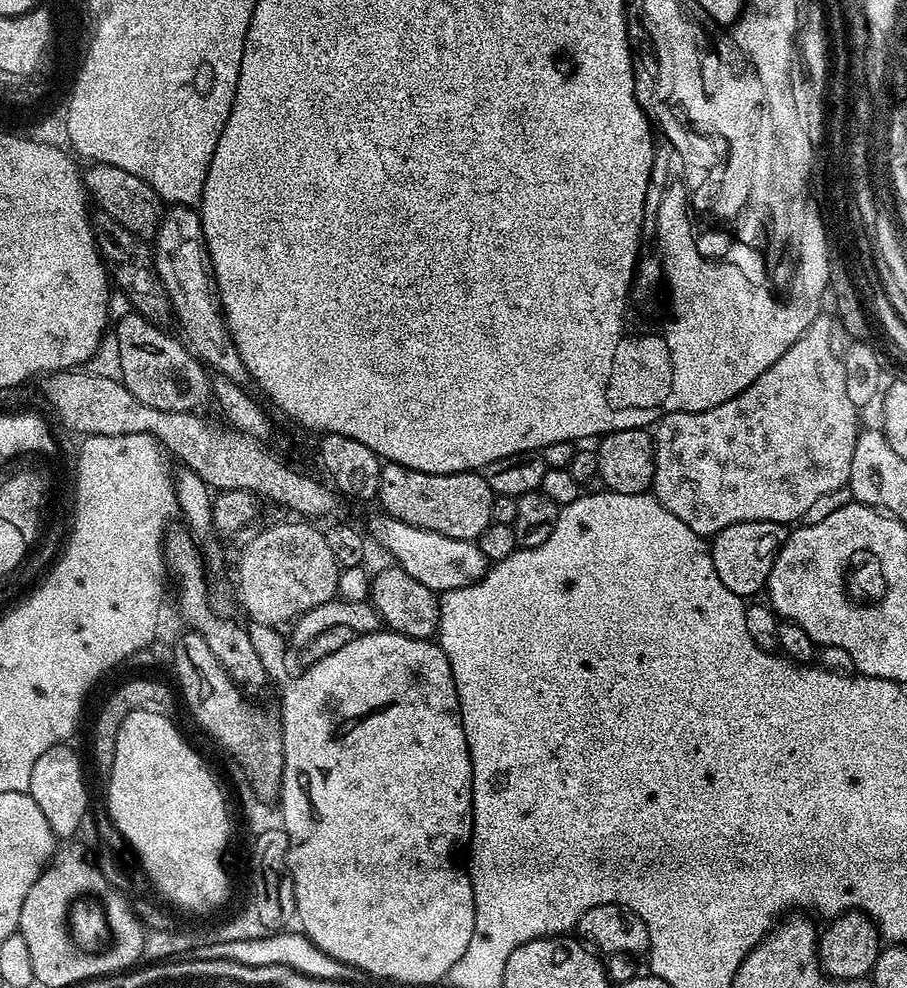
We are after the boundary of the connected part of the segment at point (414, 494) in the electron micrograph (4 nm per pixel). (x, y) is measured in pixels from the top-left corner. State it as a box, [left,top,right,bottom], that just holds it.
[379,463,493,541]

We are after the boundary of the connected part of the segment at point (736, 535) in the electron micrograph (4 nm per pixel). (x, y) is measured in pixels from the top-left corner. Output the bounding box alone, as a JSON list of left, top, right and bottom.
[710,520,785,598]

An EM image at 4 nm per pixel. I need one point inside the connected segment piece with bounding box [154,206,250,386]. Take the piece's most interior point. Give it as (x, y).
(181, 251)

